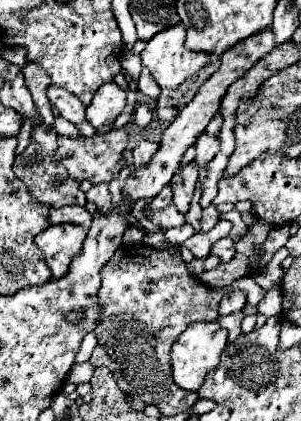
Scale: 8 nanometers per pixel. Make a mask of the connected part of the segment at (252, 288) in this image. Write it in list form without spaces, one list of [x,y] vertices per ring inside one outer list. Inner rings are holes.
[[[245,277],[245,279],[233,281],[233,283],[229,285],[229,289],[237,289],[237,287],[239,287],[239,289],[245,289],[245,293],[247,293],[247,303],[253,305],[253,307],[259,305],[261,297],[265,297],[265,289],[261,289],[261,287],[253,281],[253,277]]]

